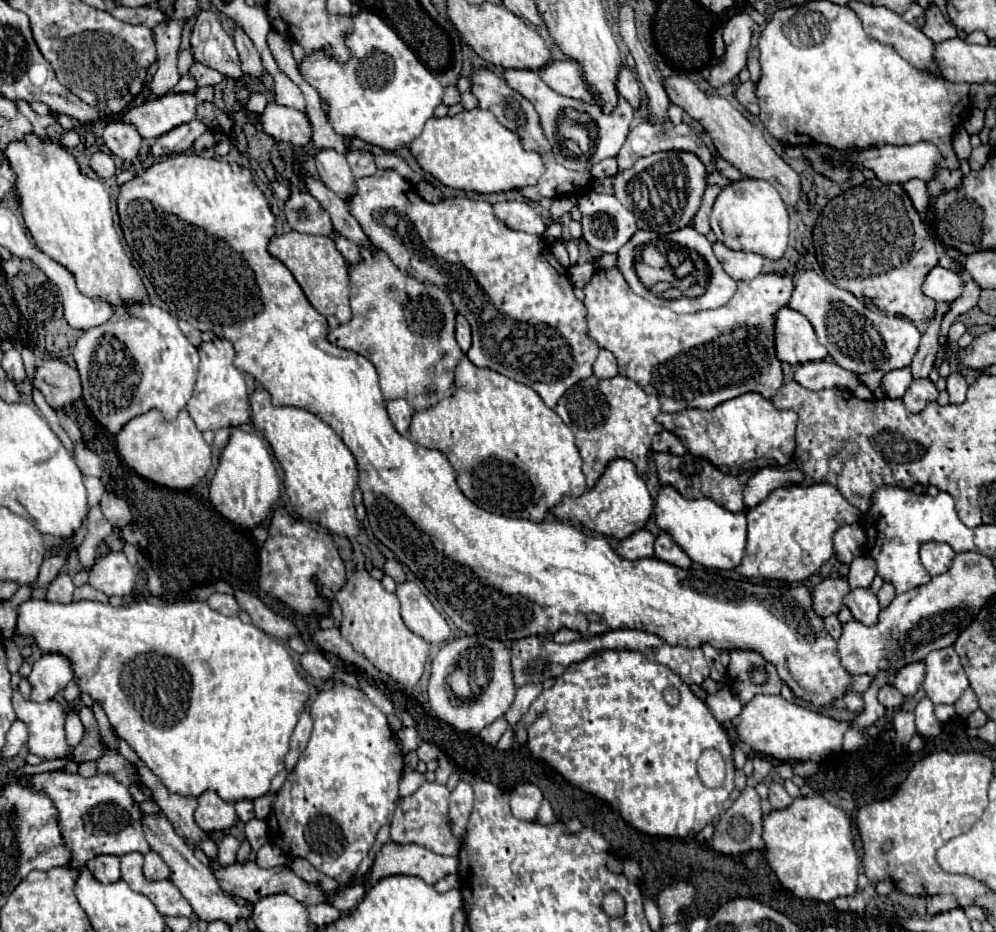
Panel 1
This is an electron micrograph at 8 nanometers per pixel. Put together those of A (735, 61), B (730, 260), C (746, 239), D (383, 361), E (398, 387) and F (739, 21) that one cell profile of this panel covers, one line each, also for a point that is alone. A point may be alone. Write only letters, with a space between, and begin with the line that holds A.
A F
B
C
D E

